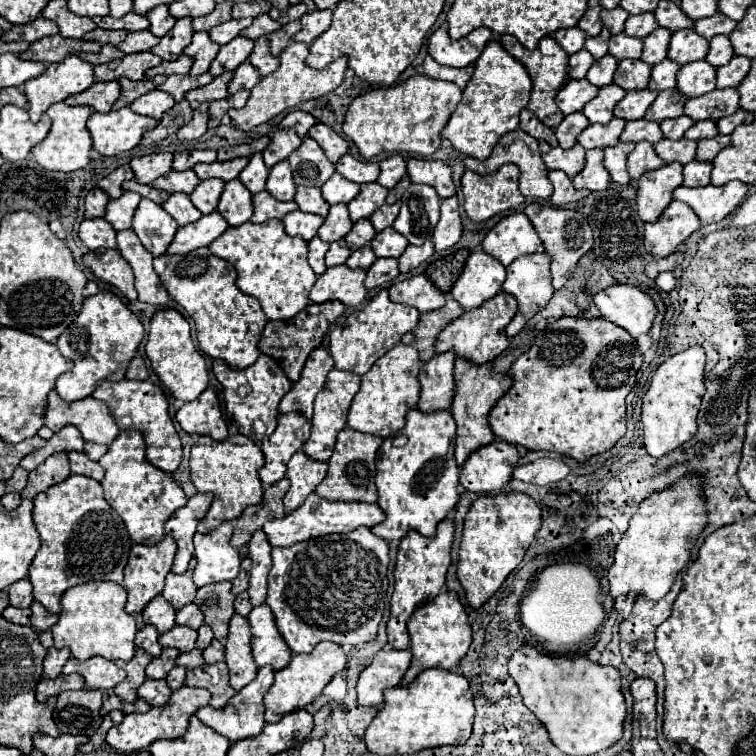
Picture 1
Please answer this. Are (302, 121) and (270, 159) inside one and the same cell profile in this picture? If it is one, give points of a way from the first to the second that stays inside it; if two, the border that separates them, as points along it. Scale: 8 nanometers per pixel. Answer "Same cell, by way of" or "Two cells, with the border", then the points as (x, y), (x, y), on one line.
Two cells, with the border (277, 129), (284, 130), (292, 128), (293, 130), (296, 130), (296, 133), (302, 139)

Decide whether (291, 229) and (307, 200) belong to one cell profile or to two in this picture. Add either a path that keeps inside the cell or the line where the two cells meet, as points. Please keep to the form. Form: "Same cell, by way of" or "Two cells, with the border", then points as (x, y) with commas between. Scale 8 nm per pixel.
Two cells, with the border (298, 210), (306, 213), (315, 213), (316, 215), (320, 215), (320, 217), (324, 218)

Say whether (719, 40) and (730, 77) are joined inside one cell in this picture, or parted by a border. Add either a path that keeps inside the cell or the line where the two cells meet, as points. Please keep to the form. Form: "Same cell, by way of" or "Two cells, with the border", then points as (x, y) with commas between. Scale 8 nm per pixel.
Two cells, with the border (716, 68), (720, 68), (722, 67), (722, 65), (726, 65), (726, 63), (729, 63), (735, 54)

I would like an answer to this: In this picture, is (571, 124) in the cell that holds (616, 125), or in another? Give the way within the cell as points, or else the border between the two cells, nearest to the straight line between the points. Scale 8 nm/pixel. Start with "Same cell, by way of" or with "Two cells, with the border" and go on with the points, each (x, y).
Two cells, with the border (577, 142), (580, 133), (591, 124)

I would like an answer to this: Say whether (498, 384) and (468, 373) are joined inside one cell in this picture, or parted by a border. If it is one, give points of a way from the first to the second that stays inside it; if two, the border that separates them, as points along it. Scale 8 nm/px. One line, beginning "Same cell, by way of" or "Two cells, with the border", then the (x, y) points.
Same cell, by way of (479, 379)

